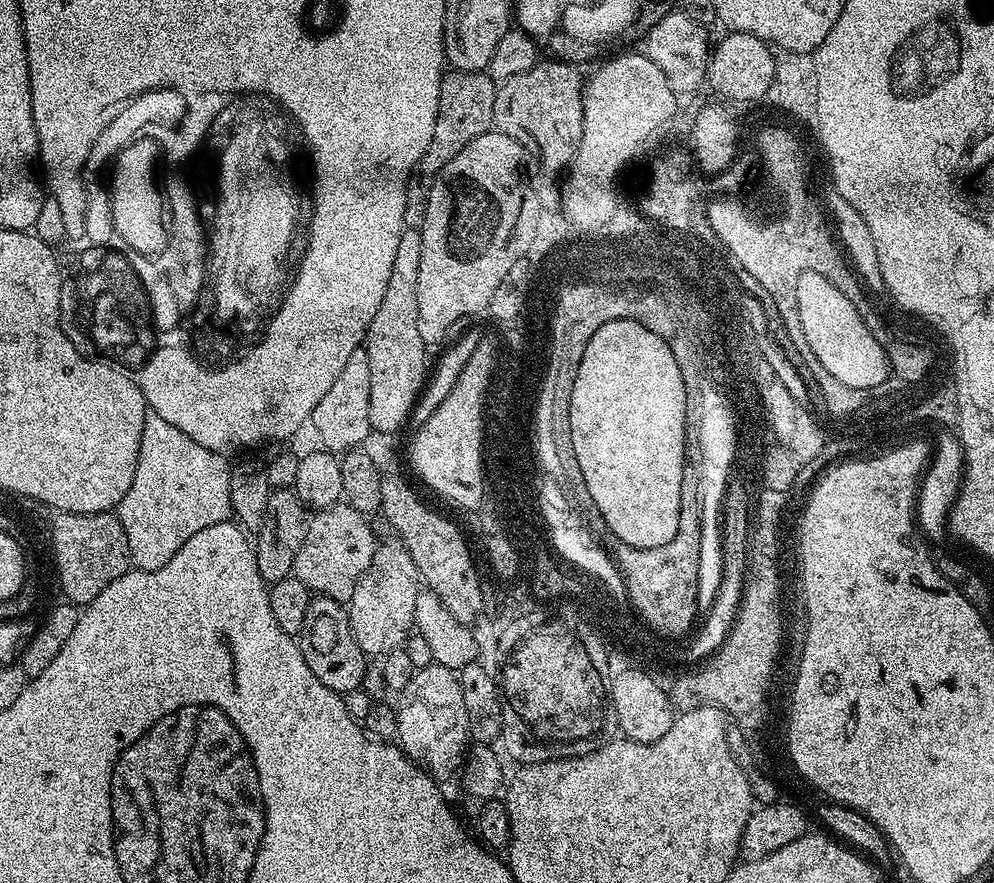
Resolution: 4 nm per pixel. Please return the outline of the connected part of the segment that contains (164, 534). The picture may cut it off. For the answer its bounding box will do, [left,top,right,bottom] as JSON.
[118,410,233,572]

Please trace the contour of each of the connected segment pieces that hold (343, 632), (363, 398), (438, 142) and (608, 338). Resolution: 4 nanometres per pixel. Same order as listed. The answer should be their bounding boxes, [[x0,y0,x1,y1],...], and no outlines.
[[298,595,369,693],[310,346,372,454],[418,71,497,178],[570,319,690,548]]

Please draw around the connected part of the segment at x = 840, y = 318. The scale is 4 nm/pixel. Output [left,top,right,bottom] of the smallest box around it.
[796,272,890,388]

